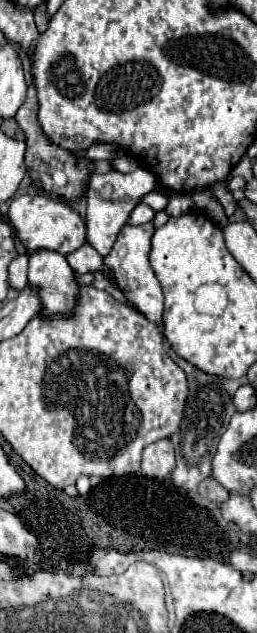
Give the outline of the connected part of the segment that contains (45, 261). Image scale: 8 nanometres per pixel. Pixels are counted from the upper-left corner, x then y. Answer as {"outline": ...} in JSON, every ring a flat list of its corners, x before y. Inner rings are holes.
{"outline":[[36,250,30,254,28,282,40,292,44,304,40,314,44,316,68,312,76,302,78,284,74,282,74,270,54,250]]}

